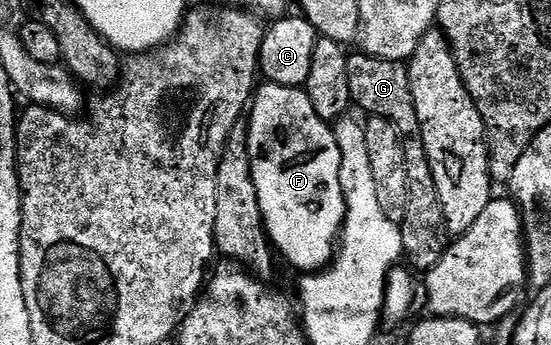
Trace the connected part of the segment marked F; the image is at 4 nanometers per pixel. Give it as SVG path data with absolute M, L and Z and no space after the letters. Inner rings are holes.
M267 82L255 89L246 123L248 157L254 186L258 190L264 231L279 255L281 252L294 267L301 268L301 273L311 274L332 258L344 224L345 202L340 178L342 154L338 150L333 125L314 110L304 88L283 88Z

